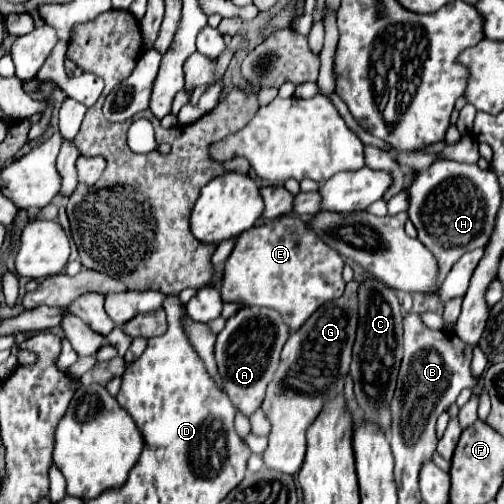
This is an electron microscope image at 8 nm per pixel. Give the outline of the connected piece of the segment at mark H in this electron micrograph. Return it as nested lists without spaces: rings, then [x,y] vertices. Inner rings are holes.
[[[440,160],[418,174],[410,188],[408,214],[418,230],[418,240],[434,254],[438,262],[438,286],[464,252],[488,246],[500,204],[502,190],[496,174],[492,170],[480,170],[478,164]]]

